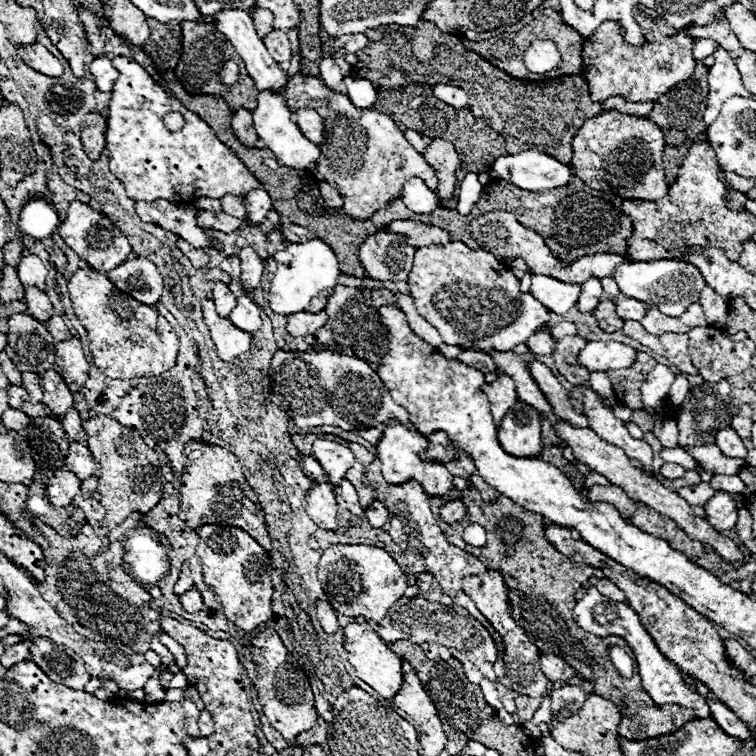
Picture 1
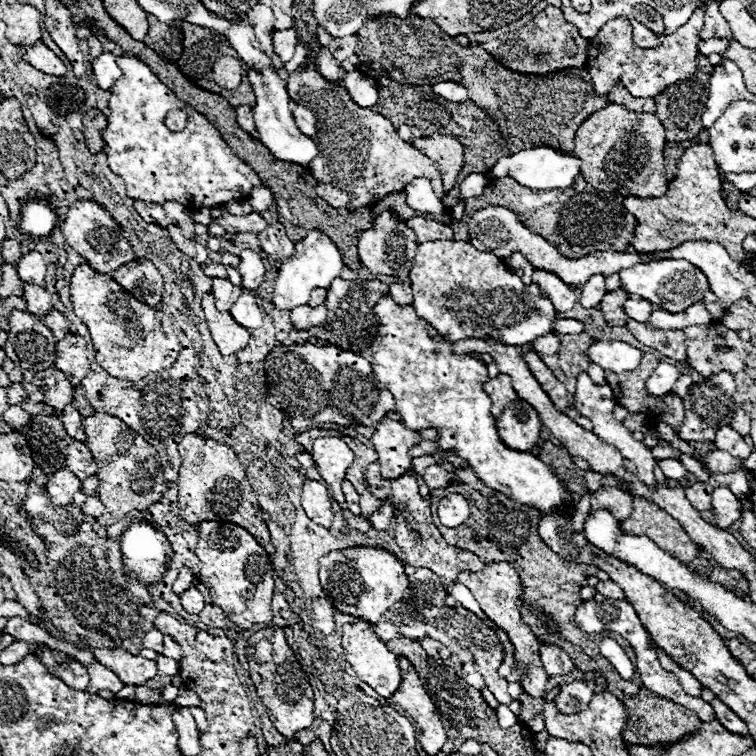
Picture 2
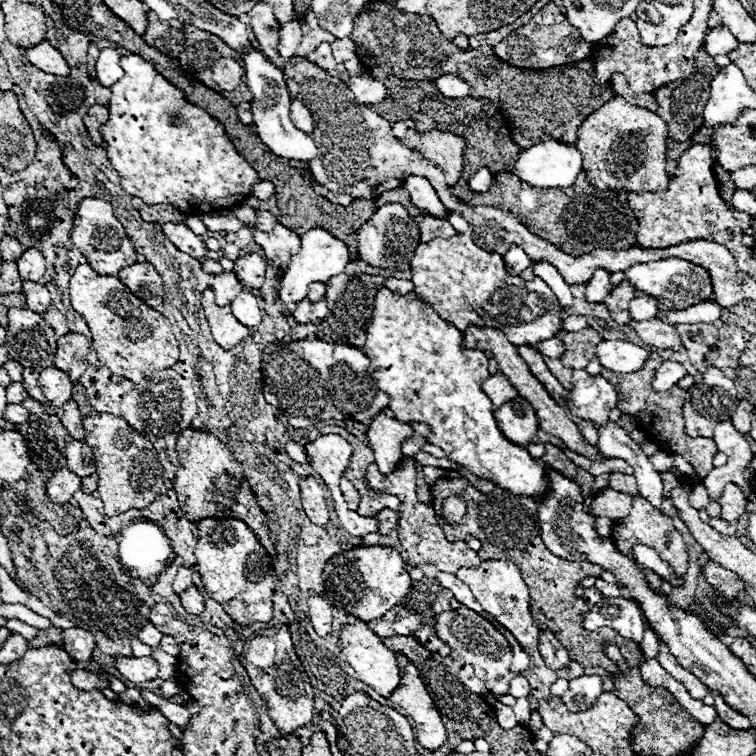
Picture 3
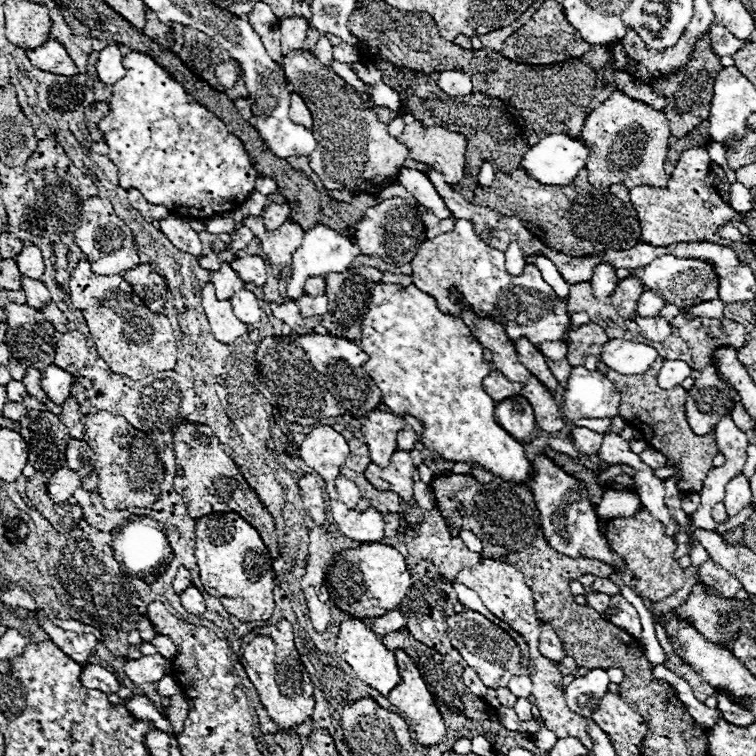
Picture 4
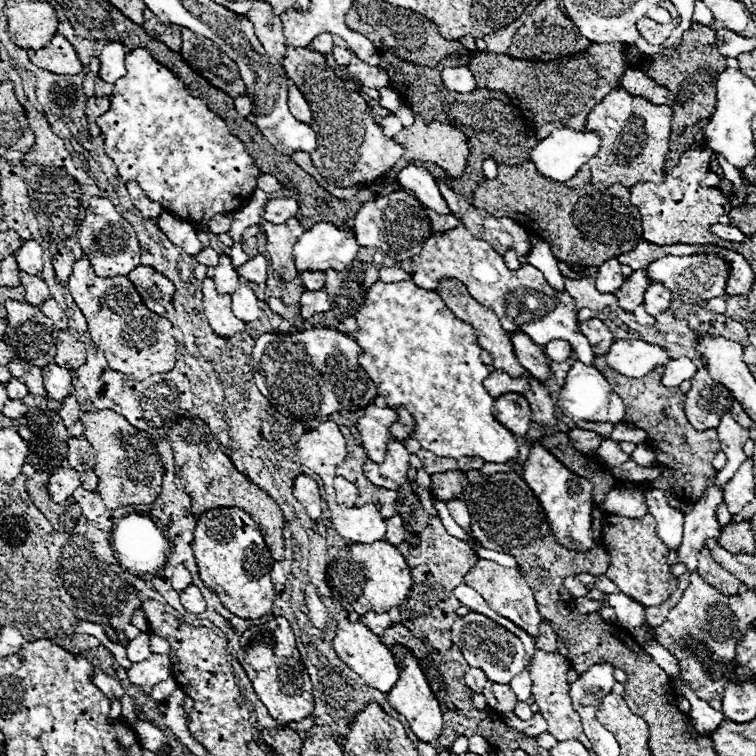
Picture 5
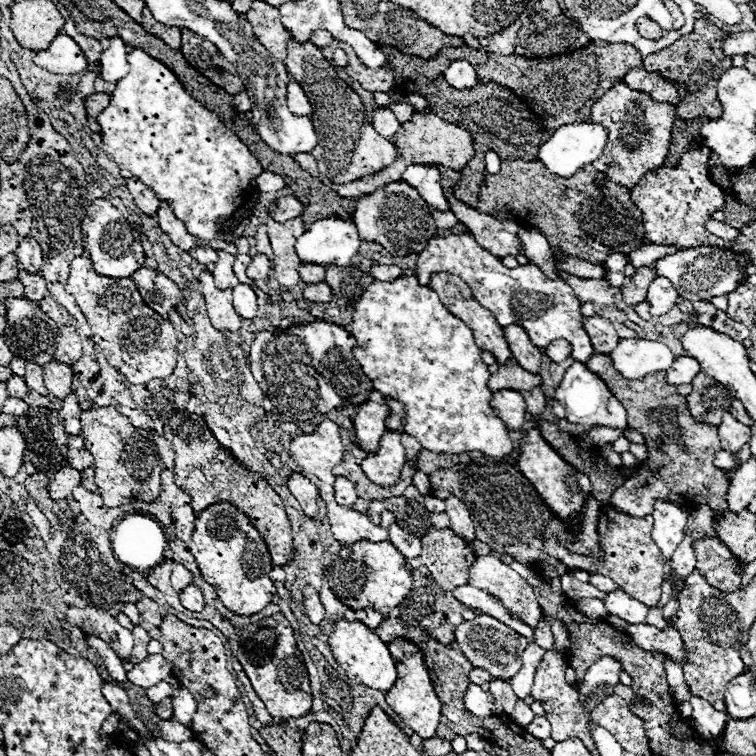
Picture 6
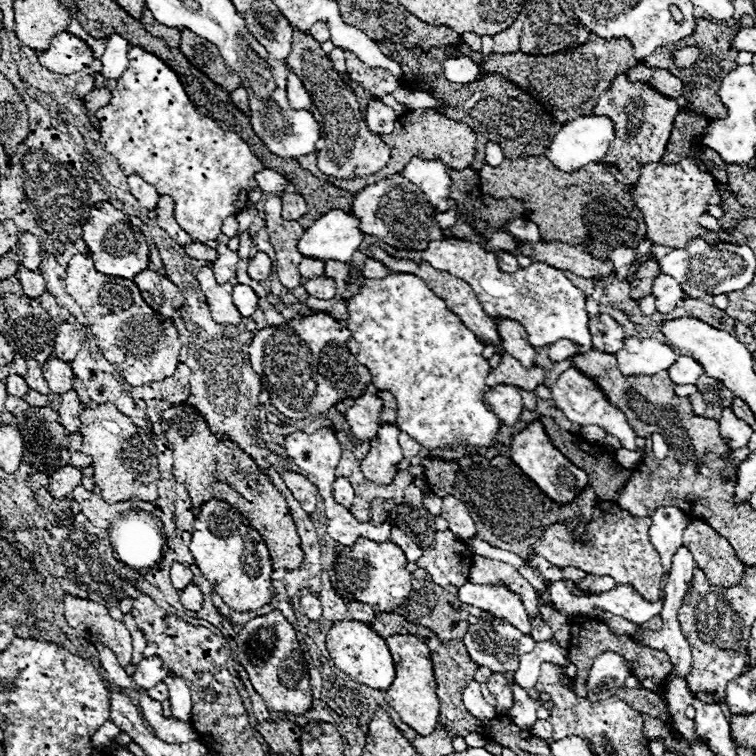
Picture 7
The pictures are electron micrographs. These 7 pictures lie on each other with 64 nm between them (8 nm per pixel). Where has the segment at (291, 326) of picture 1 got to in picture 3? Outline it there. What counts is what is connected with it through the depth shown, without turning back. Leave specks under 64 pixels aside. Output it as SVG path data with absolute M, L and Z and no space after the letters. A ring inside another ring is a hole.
M304 300L292 312L292 316L294 316L294 320L298 324L314 324L314 322L320 322L320 320L326 318L326 314L328 314L326 300L320 300L320 302L308 302L308 300Z

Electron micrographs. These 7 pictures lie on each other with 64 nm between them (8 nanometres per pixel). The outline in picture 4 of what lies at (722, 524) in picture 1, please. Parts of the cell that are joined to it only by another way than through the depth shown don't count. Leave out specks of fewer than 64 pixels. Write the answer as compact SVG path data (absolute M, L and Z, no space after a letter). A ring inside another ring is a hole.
M740 474L734 480L726 484L726 496L724 496L724 508L728 518L736 516L744 506L752 504L752 492L750 492L750 482Z

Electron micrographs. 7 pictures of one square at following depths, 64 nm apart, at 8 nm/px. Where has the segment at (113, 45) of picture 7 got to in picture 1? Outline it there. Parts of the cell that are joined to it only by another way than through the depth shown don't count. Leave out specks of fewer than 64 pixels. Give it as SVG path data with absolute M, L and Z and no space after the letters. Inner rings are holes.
M98 56L88 64L88 72L92 74L92 80L100 92L112 92L112 86L118 78L118 70L112 66L112 60L108 56Z

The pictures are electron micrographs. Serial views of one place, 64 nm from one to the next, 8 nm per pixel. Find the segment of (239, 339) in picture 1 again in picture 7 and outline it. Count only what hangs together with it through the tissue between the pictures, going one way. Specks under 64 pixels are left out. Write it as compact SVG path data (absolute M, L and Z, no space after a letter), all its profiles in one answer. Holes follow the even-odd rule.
M210 266L200 268L200 272L198 272L196 278L200 282L200 288L202 288L204 296L206 296L212 320L218 322L218 324L238 326L240 320L242 320L242 316L236 310L236 306L232 304L232 284L222 284L220 286L214 280L214 272L212 272Z

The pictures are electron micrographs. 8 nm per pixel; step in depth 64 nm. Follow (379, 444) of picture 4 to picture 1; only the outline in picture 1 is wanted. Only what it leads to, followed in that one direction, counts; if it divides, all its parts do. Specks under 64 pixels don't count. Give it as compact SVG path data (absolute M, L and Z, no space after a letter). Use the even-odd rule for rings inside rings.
M392 422L386 430L384 430L384 438L378 446L378 458L382 462L382 474L386 478L388 484L404 484L410 480L416 480L424 492L428 492L428 496L446 496L452 488L454 488L454 476L438 462L430 462L418 456L418 452L428 448L428 440L422 438L420 434L410 432L408 428L404 428L398 422Z

